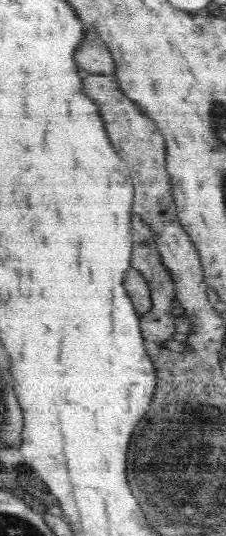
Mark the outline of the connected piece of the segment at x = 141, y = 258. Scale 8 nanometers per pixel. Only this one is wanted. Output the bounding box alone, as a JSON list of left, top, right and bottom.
[131,215,176,344]

